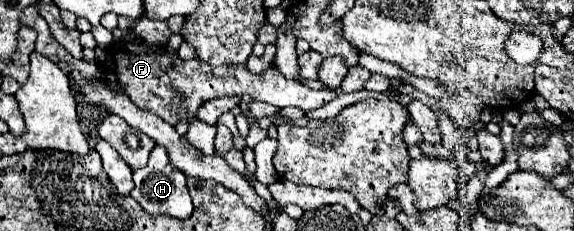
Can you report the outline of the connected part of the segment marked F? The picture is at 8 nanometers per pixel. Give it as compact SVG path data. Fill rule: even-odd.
M144 40L114 42L106 48L106 54L108 58L100 64L98 80L108 88L114 88L116 92L126 92L126 96L130 96L130 100L134 100L138 108L162 116L162 120L172 126L182 120L186 120L188 124L194 122L202 104L212 98L248 94L252 100L266 102L276 108L296 106L310 110L316 110L336 98L334 90L312 90L302 82L284 78L276 68L254 74L242 64L236 66L228 76L210 76L210 66L202 64L202 60L180 60L176 50L170 50L168 46L152 46Z

